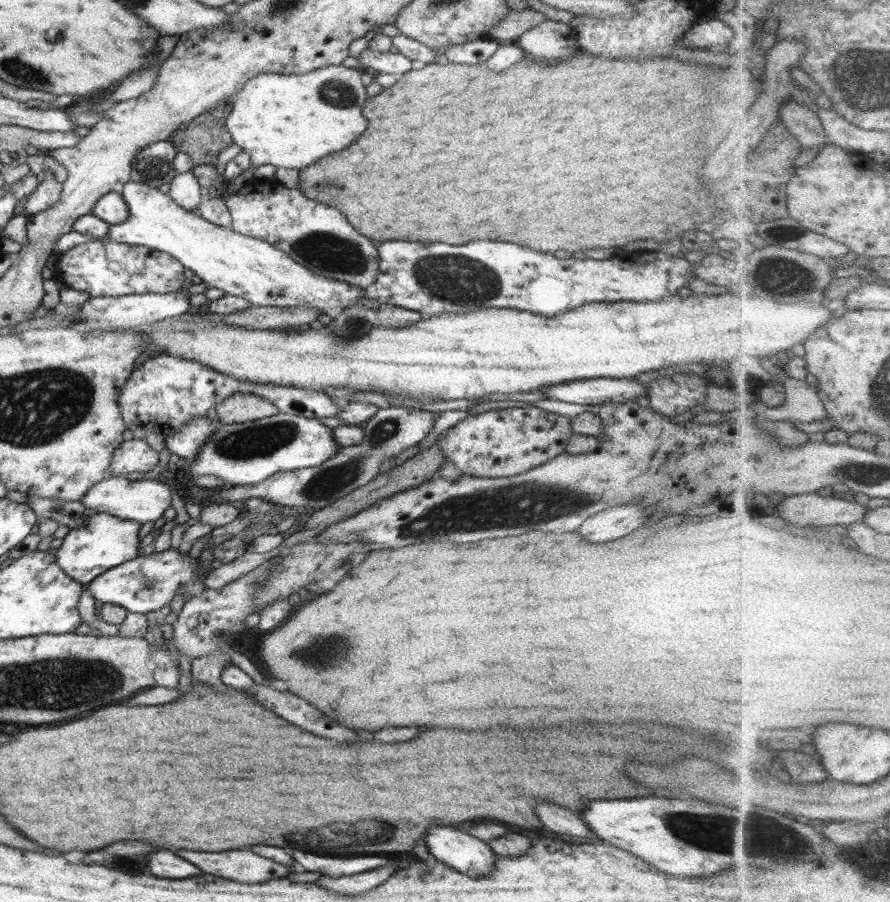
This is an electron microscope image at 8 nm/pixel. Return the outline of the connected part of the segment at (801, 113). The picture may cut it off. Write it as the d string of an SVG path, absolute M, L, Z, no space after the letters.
M790 99L784 104L780 114L785 124L805 145L805 150L819 148L821 151L826 142L829 142L826 127L814 109Z

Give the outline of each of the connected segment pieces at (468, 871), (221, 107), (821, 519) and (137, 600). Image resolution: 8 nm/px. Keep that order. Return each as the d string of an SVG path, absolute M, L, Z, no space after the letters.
M434 826L426 832L424 842L432 856L466 876L488 876L494 872L496 854L492 848L462 830Z
M227 97L221 102L218 102L213 108L210 108L206 113L200 114L198 118L191 120L189 125L184 130L178 129L171 135L173 136L173 144L177 148L177 152L188 154L192 158L192 163L195 166L199 165L216 165L218 155L224 148L233 143L232 137L226 128L226 117L232 111L232 97Z
M806 493L796 495L793 497L785 497L778 500L782 500L782 506L778 506L780 516L784 516L784 520L792 522L794 524L806 524L806 526L834 526L834 524L842 524L847 528L855 523L863 523L867 518L867 514L870 513L868 506L864 505L864 502L842 499L840 495L826 495L822 496L820 493Z
M170 548L150 555L140 554L134 560L119 564L116 568L110 568L110 571L98 576L85 588L90 591L95 600L117 604L129 612L146 615L164 606L176 607L178 602L183 601L184 596L186 600L190 600L192 596L198 596L206 590L204 581L215 568L214 565L210 565L205 572L201 568L202 563L198 557L193 558L189 554L182 554Z

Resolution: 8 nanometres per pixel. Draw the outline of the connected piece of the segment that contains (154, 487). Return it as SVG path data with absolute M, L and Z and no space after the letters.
M112 475L94 484L82 498L86 509L95 510L97 513L106 513L123 520L132 520L143 525L147 522L156 522L163 518L164 512L172 504L172 488L170 484L156 479L129 480L127 475Z

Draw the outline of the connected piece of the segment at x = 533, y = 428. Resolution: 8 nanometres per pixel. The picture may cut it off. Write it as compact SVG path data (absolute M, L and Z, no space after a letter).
M528 405L468 415L440 434L436 443L446 453L446 461L454 462L462 474L502 478L522 474L566 453L566 440L570 440L572 433L568 417Z

